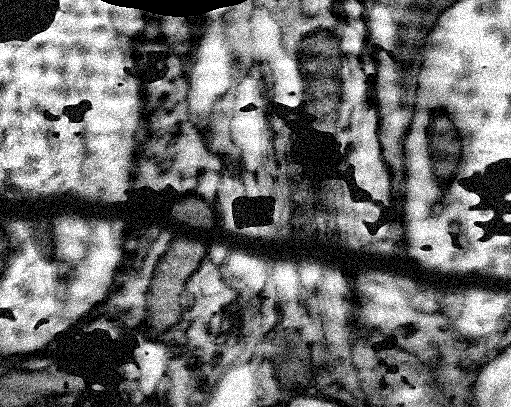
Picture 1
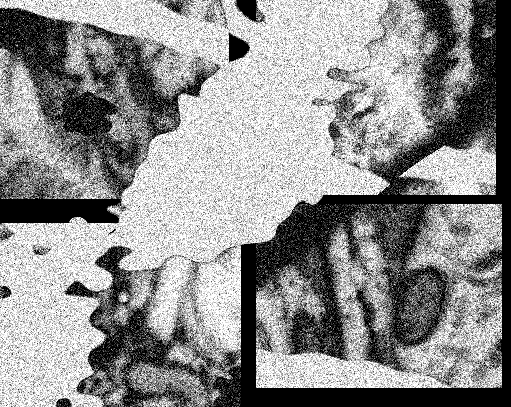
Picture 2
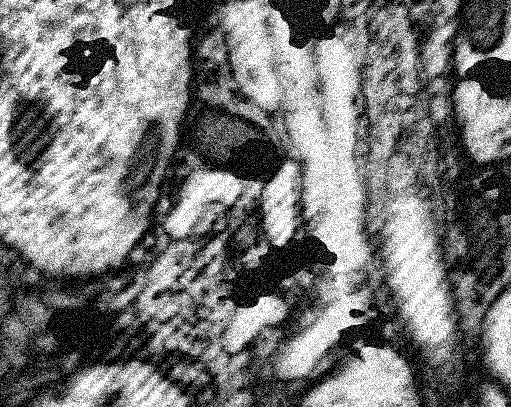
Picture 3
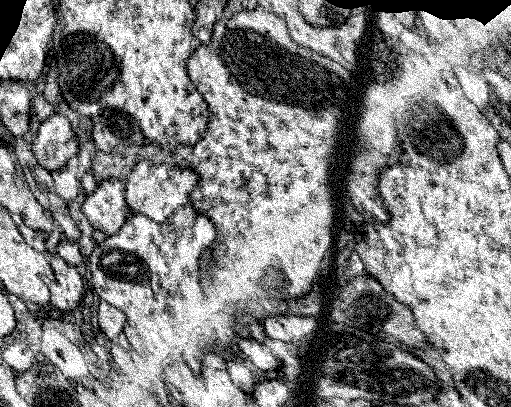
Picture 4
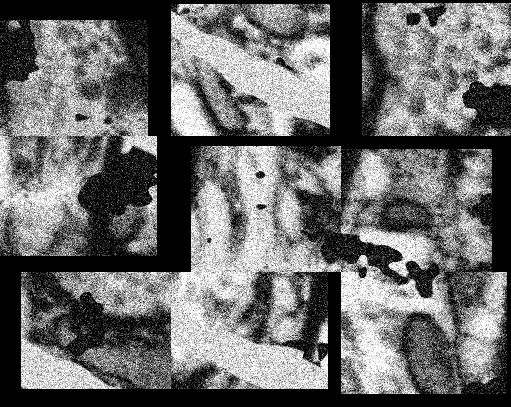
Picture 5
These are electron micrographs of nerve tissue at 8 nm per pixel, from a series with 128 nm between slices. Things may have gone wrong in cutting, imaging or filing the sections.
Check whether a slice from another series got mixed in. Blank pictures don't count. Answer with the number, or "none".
4

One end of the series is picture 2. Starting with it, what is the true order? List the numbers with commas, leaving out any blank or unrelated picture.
2, 5, 1, 3

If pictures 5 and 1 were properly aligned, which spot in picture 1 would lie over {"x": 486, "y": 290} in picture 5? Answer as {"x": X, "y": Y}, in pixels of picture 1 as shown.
{"x": 387, "y": 93}

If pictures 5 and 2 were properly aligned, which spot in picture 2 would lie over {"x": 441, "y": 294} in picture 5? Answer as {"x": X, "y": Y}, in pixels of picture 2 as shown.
{"x": 419, "y": 228}

